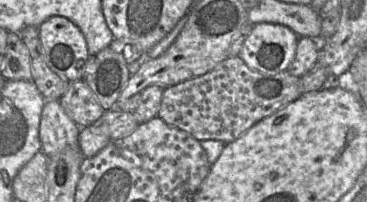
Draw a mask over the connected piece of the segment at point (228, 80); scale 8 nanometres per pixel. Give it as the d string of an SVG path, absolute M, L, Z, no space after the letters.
M229 56L206 74L165 88L158 117L199 141L219 140L228 144L300 95L301 78L288 71L262 74L250 69L240 56Z

